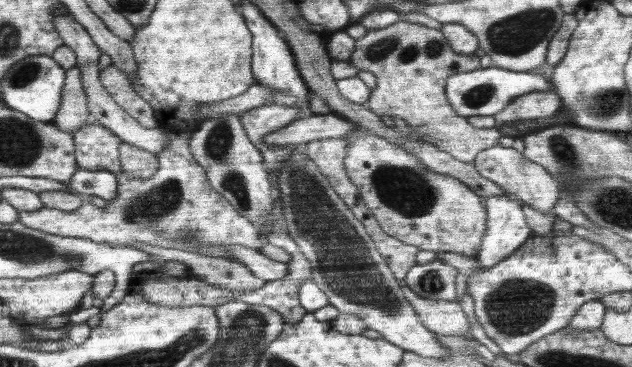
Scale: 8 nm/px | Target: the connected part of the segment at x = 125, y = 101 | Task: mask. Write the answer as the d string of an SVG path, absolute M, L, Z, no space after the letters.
M109 65L101 70L99 80L105 92L109 92L109 96L117 105L140 126L149 129L160 127L154 109L145 99L139 97L137 91L133 91L133 85L119 68Z

